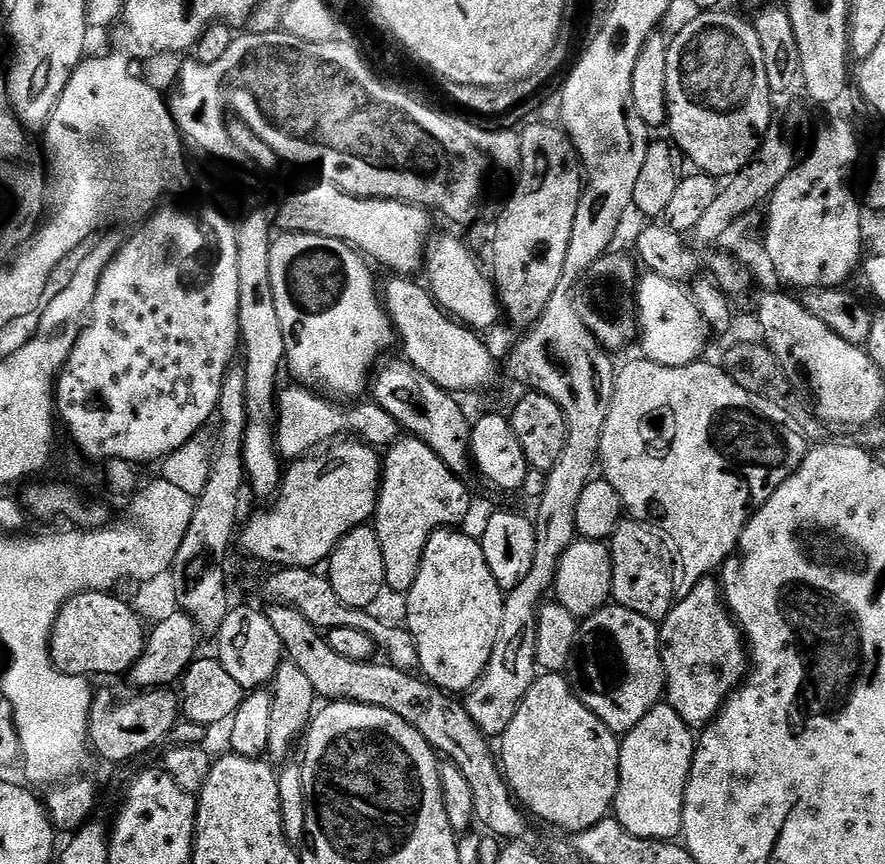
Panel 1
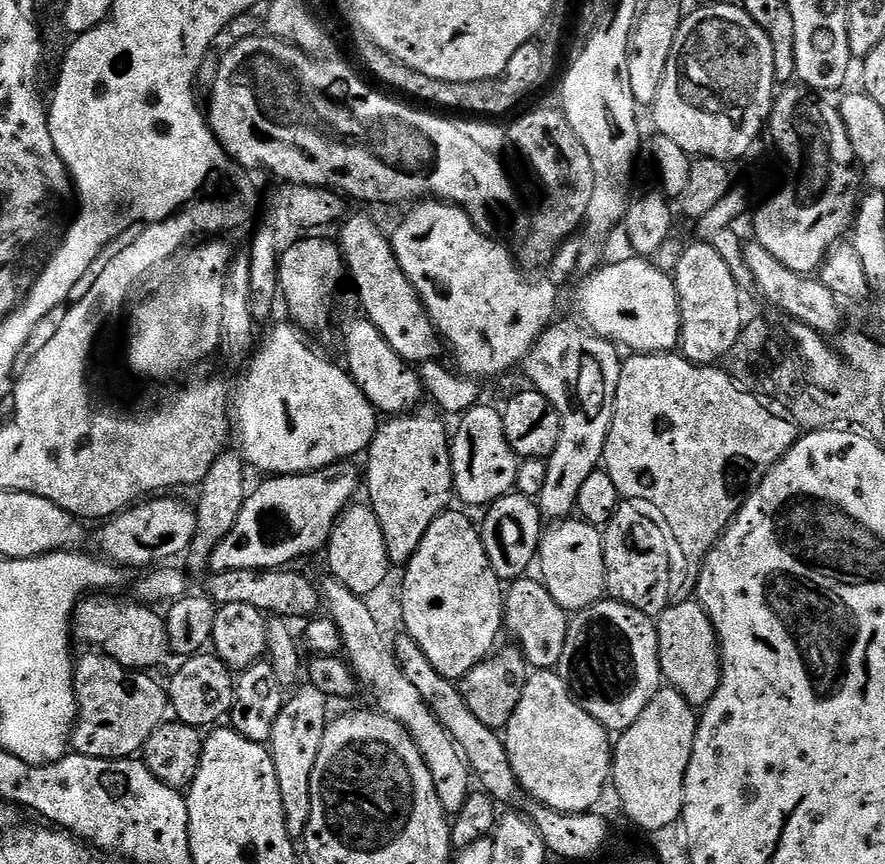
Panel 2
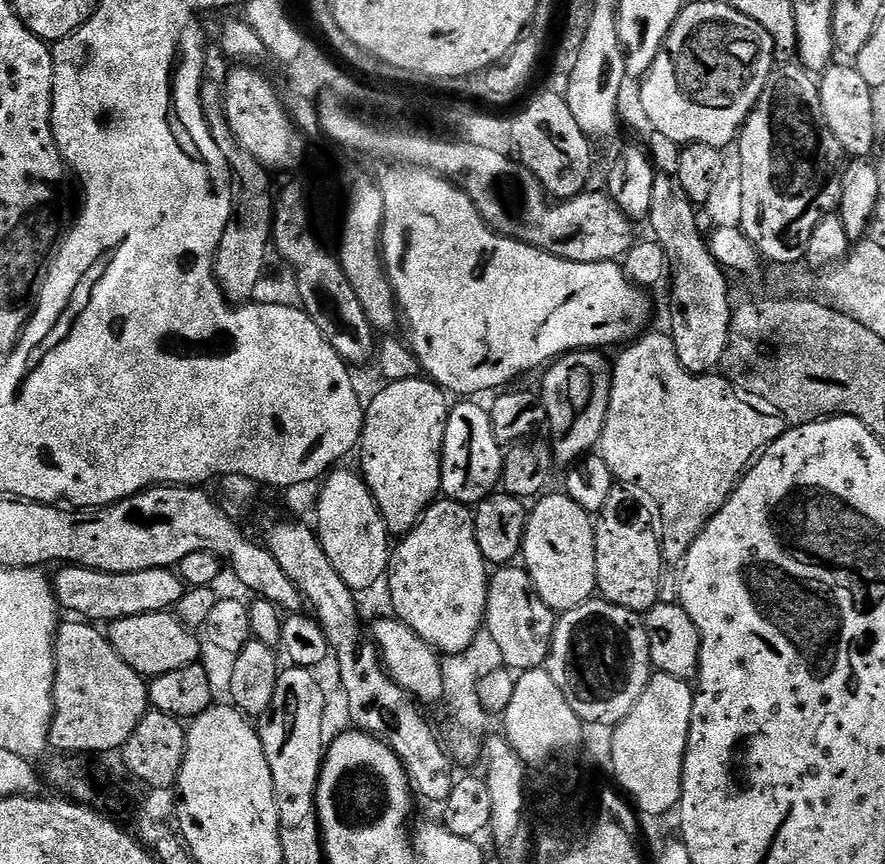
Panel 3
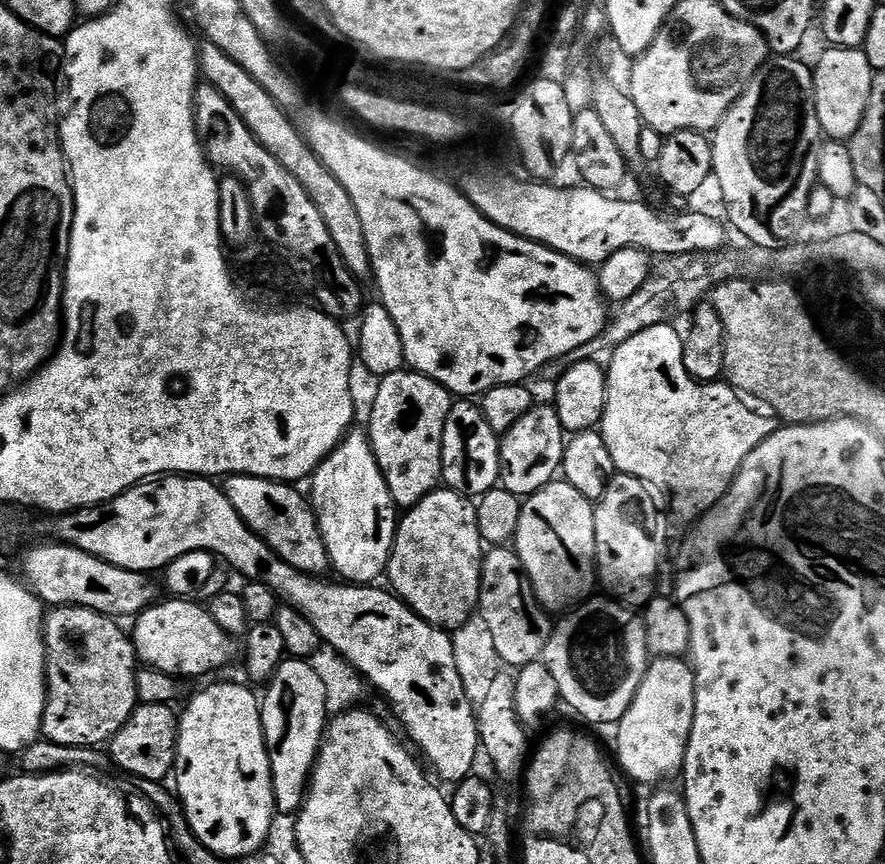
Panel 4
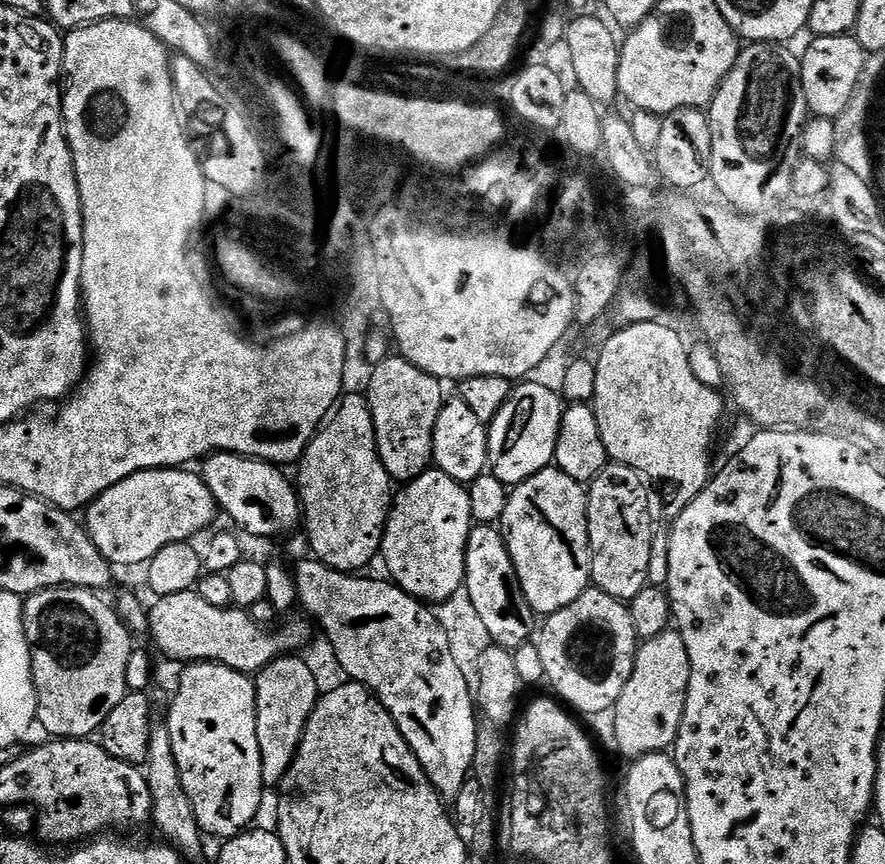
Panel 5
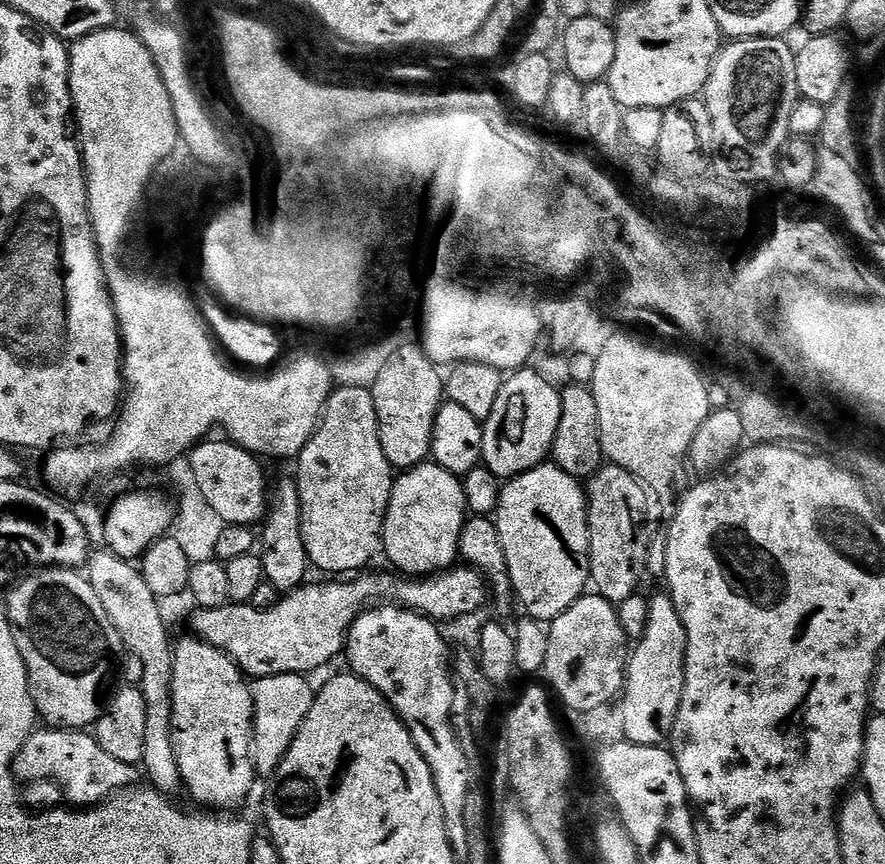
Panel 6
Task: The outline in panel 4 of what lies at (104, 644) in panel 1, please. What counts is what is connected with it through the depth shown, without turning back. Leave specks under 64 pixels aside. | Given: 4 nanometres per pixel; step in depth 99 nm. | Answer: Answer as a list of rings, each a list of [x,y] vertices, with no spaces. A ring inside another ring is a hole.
[[[164,598],[153,603],[135,617],[136,629],[131,629],[132,644],[136,648],[136,659],[141,665],[153,668],[159,672],[165,672],[177,678],[184,676],[204,676],[223,664],[232,660],[233,637],[224,632],[218,622],[209,614],[203,603],[195,604],[192,598]]]

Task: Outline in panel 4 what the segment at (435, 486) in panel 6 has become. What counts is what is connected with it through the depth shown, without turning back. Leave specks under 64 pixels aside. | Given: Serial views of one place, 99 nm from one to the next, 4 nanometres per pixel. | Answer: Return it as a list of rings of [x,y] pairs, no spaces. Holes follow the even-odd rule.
[[[447,486],[419,500],[399,517],[386,580],[391,591],[433,628],[467,625],[480,602],[480,561],[486,544],[478,530],[477,505]]]

